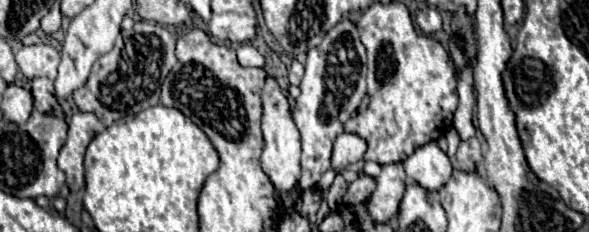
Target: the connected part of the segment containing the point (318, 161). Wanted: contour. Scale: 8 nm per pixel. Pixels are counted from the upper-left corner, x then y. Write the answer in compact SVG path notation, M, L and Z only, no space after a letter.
M344 18L342 22L338 22L332 30L326 32L320 46L308 50L306 74L300 82L300 90L302 90L302 94L296 98L296 108L292 110L292 116L294 116L294 122L302 136L302 178L298 184L300 184L300 190L306 190L306 188L318 186L320 176L330 168L334 140L340 136L340 132L344 132L346 120L358 108L360 100L366 94L366 48L362 44L358 28L352 20Z

